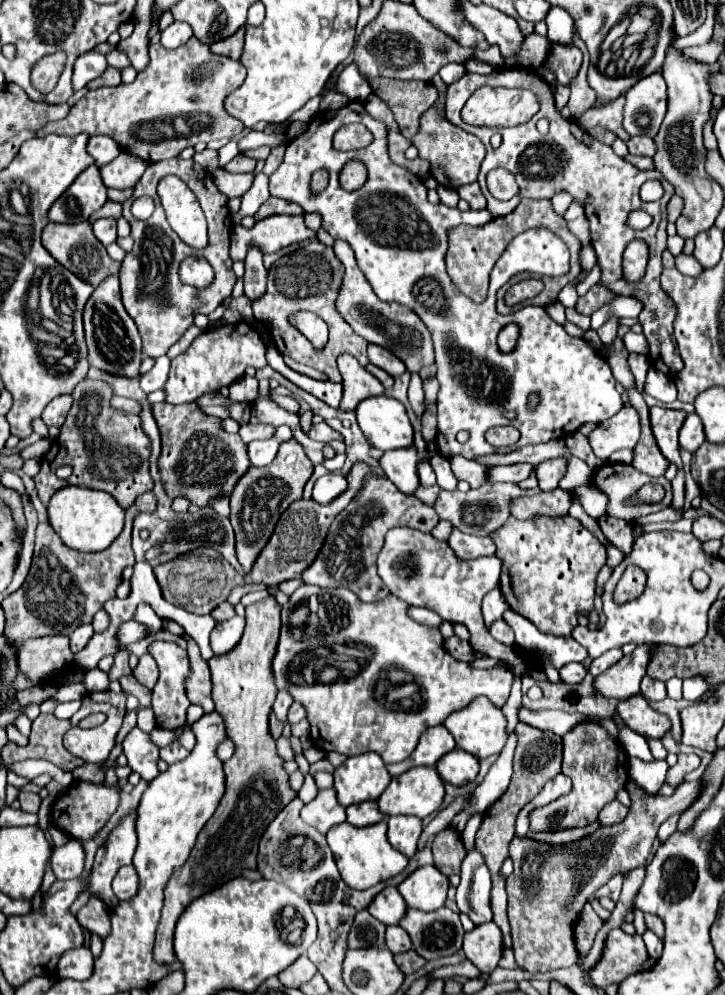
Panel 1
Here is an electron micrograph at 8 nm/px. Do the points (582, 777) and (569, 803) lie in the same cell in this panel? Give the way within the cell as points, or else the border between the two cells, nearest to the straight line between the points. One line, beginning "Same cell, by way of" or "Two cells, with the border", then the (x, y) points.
Same cell, by way of (578, 790)

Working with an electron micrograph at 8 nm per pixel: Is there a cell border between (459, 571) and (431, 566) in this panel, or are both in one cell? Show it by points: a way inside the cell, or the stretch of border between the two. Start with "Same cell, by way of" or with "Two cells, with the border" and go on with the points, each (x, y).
Same cell, by way of (447, 581), (426, 580)

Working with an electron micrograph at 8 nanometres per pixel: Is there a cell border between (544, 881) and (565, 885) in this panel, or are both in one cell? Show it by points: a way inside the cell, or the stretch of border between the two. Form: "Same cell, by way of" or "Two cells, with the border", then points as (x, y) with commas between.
Same cell, by way of (553, 886)

